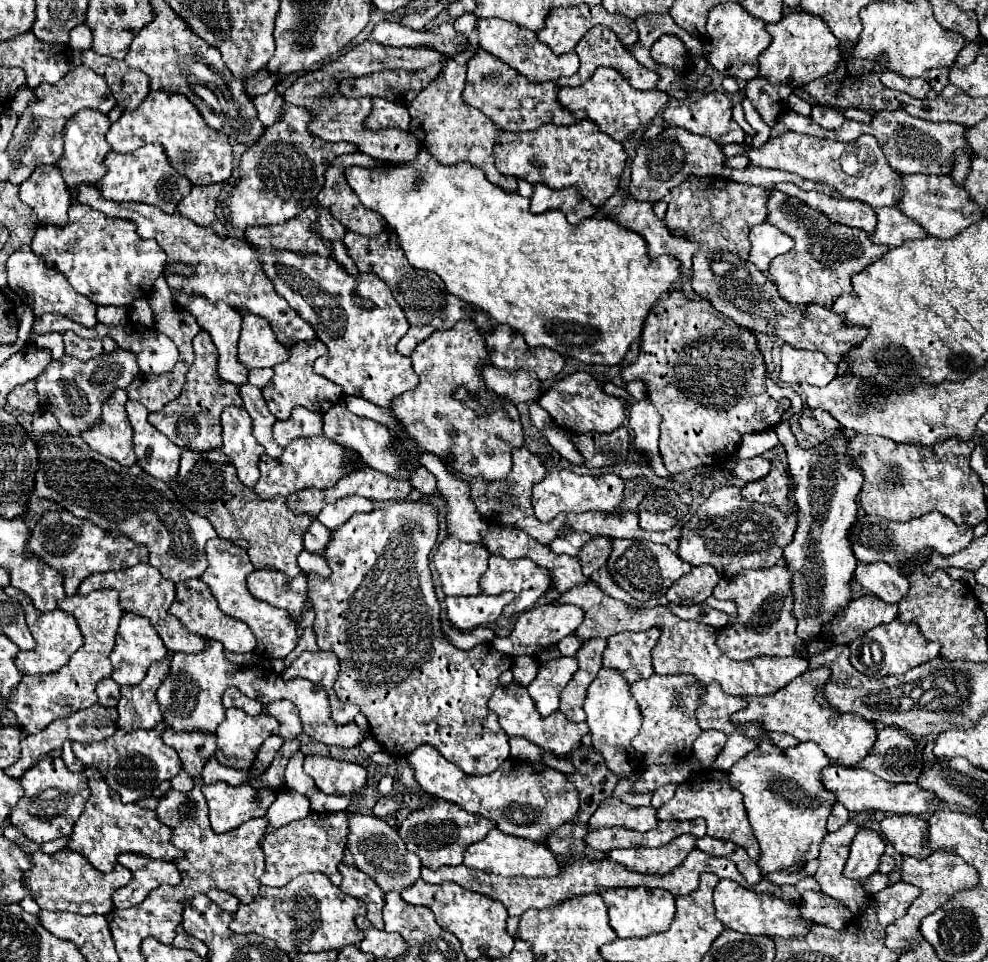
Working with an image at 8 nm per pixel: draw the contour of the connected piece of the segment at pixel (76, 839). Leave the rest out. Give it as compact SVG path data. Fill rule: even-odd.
M85 768L85 776L89 780L89 790L91 796L85 804L85 810L77 824L73 826L69 850L81 852L97 870L101 872L111 872L117 864L117 856L123 852L131 854L141 854L149 856L151 860L165 860L165 862L175 862L183 856L179 848L173 846L171 842L171 828L161 824L155 818L153 810L143 810L137 804L123 804L117 792L113 792L105 780L93 778L95 768Z

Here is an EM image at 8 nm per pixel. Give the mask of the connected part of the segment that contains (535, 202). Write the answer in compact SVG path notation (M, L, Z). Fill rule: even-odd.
M535 184L531 196L531 212L541 214L547 210L561 210L571 224L579 224L583 218L599 214L599 208L593 208L589 200L581 198L577 188L551 190L545 188L545 184Z

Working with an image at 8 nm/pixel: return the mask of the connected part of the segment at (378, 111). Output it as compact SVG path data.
M373 98L371 100L371 112L365 118L363 126L369 130L381 130L381 128L399 128L399 130L409 130L411 116L407 112L407 106L383 100L383 98Z

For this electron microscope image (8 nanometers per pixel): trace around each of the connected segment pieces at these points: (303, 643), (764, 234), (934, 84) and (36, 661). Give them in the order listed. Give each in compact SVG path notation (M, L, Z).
M313 628L305 629L303 636L299 638L297 648L295 648L287 658L285 658L285 668L289 668L289 666L291 666L291 662L293 662L293 660L297 660L303 652L317 652L317 650L319 650L319 648L317 648L316 635L313 634Z
M759 224L759 226L751 228L749 242L751 242L749 260L763 274L767 274L769 264L771 264L771 260L775 256L787 254L793 248L793 240L789 240L787 234L783 234L781 230L773 228L771 224Z
M933 68L933 70L929 70L929 78L927 80L929 80L931 88L935 92L939 92L939 90L943 90L949 84L947 76L949 76L949 68Z
M7 586L5 594L17 598L25 610L25 618L27 618L27 626L37 642L37 648L31 652L19 652L15 658L17 668L21 668L21 672L25 674L49 674L49 672L57 672L61 666L65 666L69 662L69 658L73 656L73 652L77 652L83 644L83 636L73 620L73 616L69 616L67 612L61 610L53 610L53 612L35 612L33 602L29 600L29 596L25 596L25 592Z

